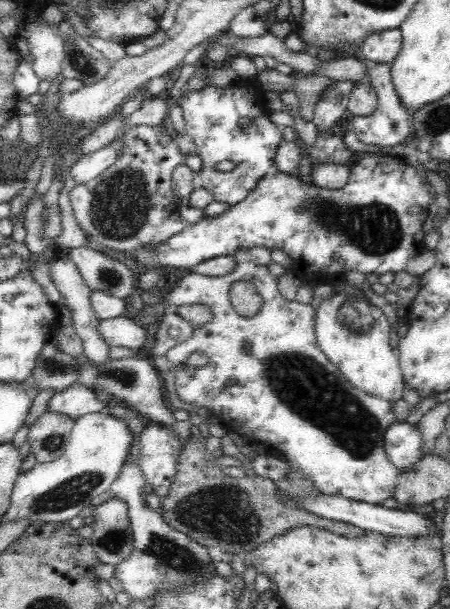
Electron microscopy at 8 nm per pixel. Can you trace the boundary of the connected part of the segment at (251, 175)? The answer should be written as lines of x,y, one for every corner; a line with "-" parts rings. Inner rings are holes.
238,79
233,83
234,85
226,85
222,88
208,85
200,90
186,90
177,100
177,105
182,109
182,115
186,120
185,134
194,140
197,157
205,166
200,175
203,182
202,187
211,193
213,199
224,201
231,206
244,201
259,181
275,170
278,145
284,141
281,128
270,120
269,109
264,103
265,90
261,88
257,80
-
242,117
247,117
250,120
250,126
244,130
237,127
237,122
-
224,160
231,161
236,166
230,173
219,173
215,169
215,165

